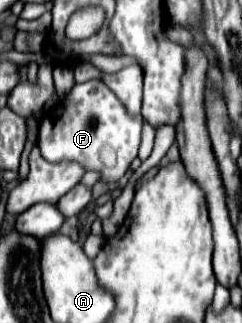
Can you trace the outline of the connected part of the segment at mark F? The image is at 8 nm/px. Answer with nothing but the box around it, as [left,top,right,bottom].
[37,81,143,183]

